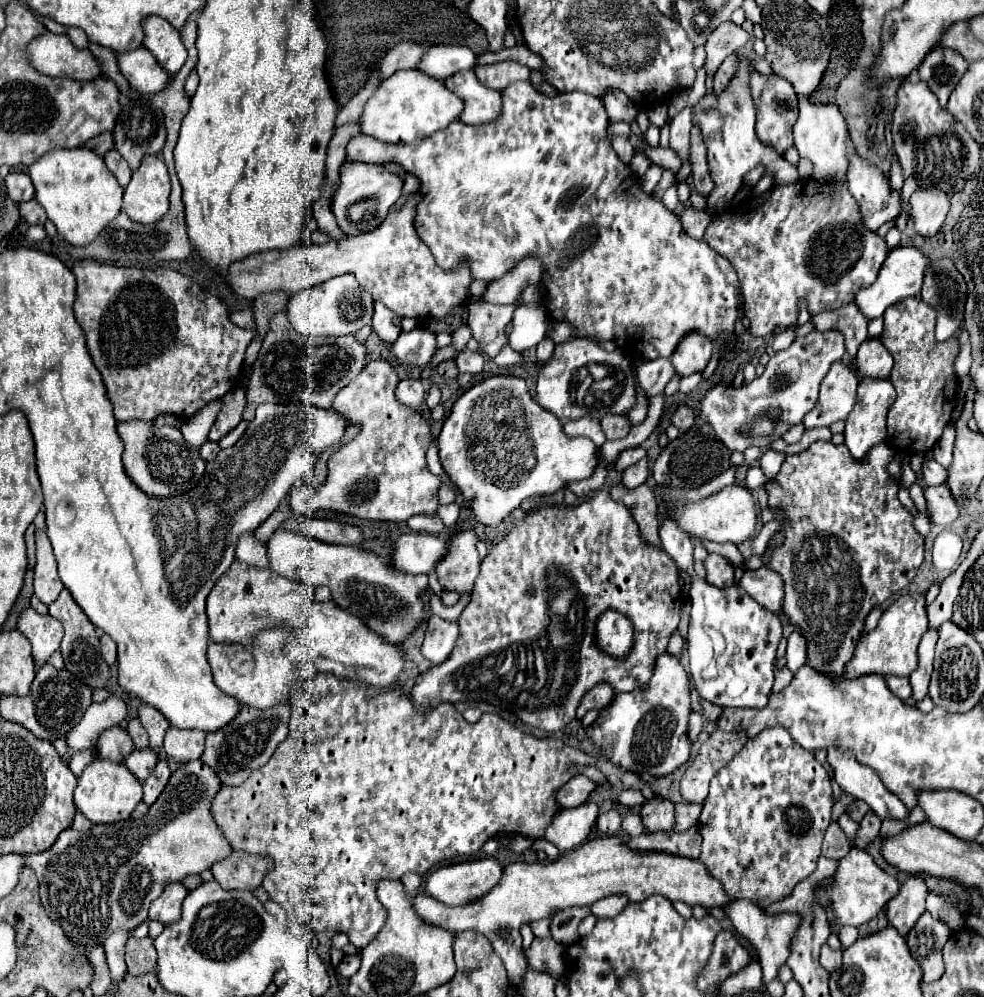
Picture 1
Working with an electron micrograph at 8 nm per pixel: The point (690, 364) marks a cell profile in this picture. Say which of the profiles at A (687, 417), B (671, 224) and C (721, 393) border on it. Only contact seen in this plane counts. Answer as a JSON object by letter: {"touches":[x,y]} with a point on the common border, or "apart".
{"A":"apart","B":{"touches":[688,333]},"C":"apart"}

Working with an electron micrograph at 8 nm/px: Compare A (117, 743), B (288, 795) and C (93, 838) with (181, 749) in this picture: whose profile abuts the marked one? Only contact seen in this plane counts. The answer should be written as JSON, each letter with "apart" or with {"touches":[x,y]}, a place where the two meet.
{"A":"apart","B":"apart","C":{"touches":[189,762]}}

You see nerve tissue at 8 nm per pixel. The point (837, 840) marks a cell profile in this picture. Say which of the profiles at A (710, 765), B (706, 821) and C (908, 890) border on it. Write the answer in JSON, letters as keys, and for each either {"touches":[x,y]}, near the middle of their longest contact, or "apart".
{"A":"apart","B":{"touches":[822,839]},"C":"apart"}

